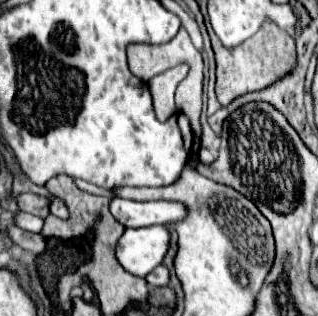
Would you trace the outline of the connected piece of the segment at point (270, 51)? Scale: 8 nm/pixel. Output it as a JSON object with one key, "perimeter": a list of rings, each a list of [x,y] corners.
{"perimeter":[[[205,20],[206,28],[211,40],[212,50],[216,61],[215,93],[217,98],[222,98],[222,104],[230,104],[234,98],[244,96],[254,90],[264,90],[284,78],[288,72],[294,72],[296,68],[296,52],[292,48],[292,38],[280,30],[274,28],[274,24],[266,24],[266,28],[260,28],[256,36],[242,42],[234,48],[224,48],[213,31],[209,20]]]}

